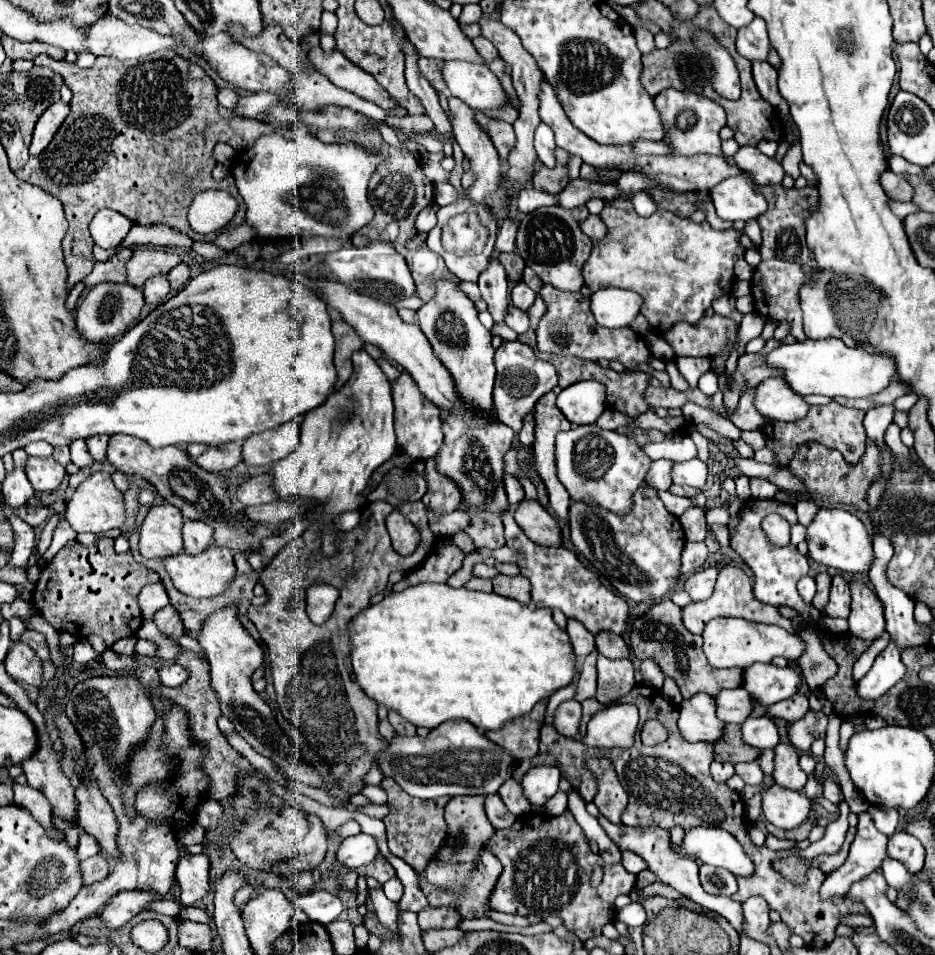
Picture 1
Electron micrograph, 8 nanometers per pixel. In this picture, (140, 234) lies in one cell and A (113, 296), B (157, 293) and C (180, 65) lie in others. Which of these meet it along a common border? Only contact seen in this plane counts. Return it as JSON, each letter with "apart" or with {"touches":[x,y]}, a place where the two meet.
{"A":"apart","B":"apart","C":{"touches":[162,224]}}

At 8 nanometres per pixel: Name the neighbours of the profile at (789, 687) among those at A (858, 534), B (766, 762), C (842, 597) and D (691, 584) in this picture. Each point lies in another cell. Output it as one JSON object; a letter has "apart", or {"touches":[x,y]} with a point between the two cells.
{"A":"apart","B":"apart","C":"apart","D":"apart"}

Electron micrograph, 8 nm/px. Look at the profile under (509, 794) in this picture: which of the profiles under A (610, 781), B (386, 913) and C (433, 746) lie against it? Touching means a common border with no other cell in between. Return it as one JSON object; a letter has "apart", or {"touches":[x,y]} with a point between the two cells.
{"A":"apart","B":"apart","C":{"touches":[503,783]}}

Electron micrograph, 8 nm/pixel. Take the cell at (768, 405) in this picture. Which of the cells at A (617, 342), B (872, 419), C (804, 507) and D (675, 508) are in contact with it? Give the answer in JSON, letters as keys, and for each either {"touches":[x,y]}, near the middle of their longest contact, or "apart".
{"A":"apart","B":"apart","C":"apart","D":"apart"}

